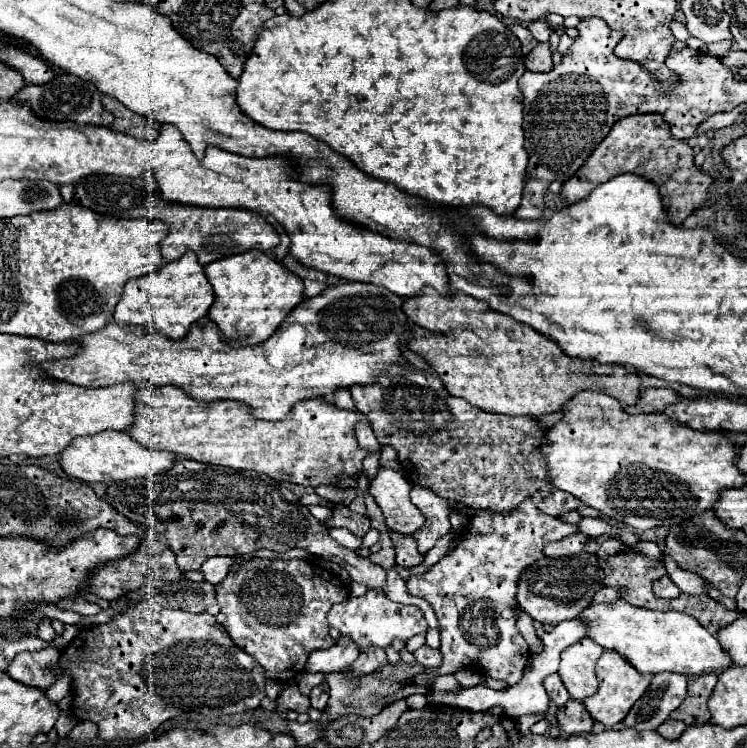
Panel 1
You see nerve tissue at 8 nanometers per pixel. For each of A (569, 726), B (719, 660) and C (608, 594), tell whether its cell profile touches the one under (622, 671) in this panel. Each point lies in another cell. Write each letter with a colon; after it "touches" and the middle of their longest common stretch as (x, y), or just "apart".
A: touches (588, 712)
B: touches (629, 661)
C: apart

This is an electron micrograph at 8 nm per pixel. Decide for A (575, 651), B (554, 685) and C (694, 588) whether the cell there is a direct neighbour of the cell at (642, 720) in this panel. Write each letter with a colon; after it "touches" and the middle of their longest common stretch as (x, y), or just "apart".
A: apart
B: apart
C: apart

